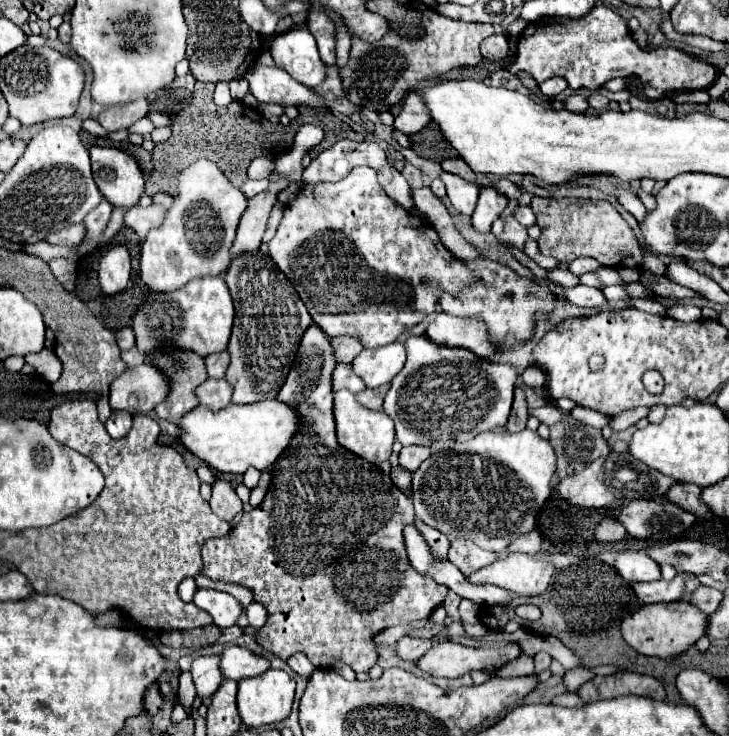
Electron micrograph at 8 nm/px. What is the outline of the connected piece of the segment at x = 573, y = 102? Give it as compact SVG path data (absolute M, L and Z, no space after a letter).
M572 95L572 97L568 97L568 99L564 101L564 105L566 105L566 109L572 111L572 113L586 113L586 109L590 107L590 105L588 105L588 99L586 99L584 95Z

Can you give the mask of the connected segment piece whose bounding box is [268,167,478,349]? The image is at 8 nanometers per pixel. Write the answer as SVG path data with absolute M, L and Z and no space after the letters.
M356 167L350 171L348 177L344 177L342 181L336 183L306 183L302 185L302 189L296 193L296 199L290 201L284 207L284 217L276 229L274 239L268 243L268 255L270 259L278 265L278 269L292 281L292 285L296 287L300 299L304 301L304 305L308 307L308 313L312 315L314 323L328 335L328 337L340 337L340 335L352 335L356 339L360 339L360 343L364 347L380 347L380 345L388 345L392 341L396 341L400 335L404 335L406 331L410 331L416 323L420 323L426 315L430 315L436 305L438 305L438 289L446 291L450 295L458 295L462 289L470 287L472 283L476 283L478 279L472 275L470 267L466 265L466 261L456 259L438 239L438 233L434 231L434 227L420 215L408 213L404 207L400 207L398 203L394 203L388 193L382 189L382 185L378 183L378 173L372 167Z

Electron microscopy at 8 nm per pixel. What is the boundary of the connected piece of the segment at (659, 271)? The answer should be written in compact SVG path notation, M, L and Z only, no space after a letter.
M646 249L646 257L644 257L644 271L650 271L654 275L668 275L666 263L648 249Z

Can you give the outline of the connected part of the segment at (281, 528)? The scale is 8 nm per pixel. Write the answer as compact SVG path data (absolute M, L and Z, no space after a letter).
M312 325L304 333L296 361L276 397L296 409L300 419L298 431L270 467L272 483L264 501L250 513L244 513L228 535L208 539L202 545L202 575L212 581L244 585L252 591L254 601L266 607L268 621L254 635L262 649L284 661L300 651L318 669L328 669L334 659L340 659L356 673L366 673L376 663L372 637L392 625L428 619L442 605L448 589L432 583L432 579L424 579L408 561L402 529L414 521L412 499L394 487L388 475L384 475L382 483L380 467L354 455L336 441L332 415L334 367L336 357L328 337Z

